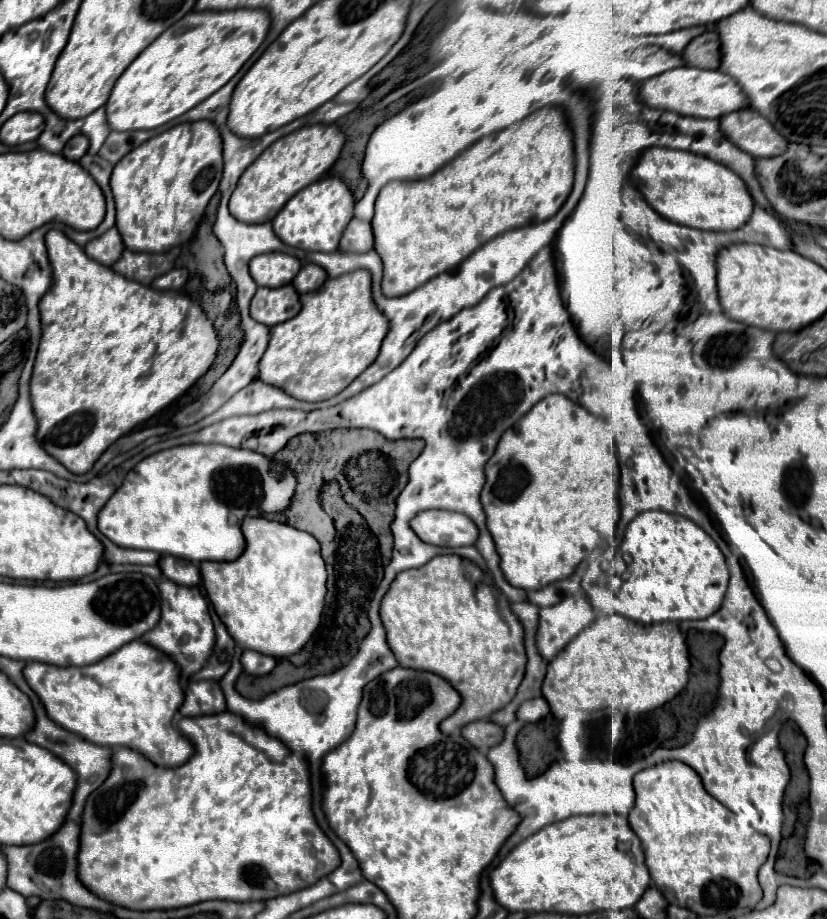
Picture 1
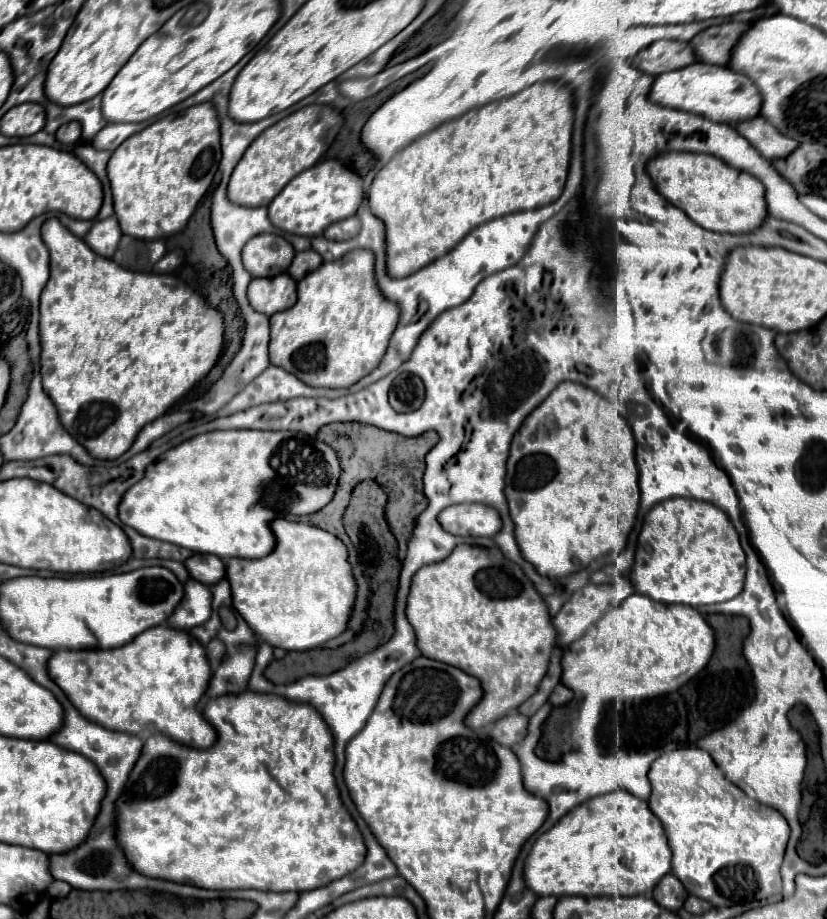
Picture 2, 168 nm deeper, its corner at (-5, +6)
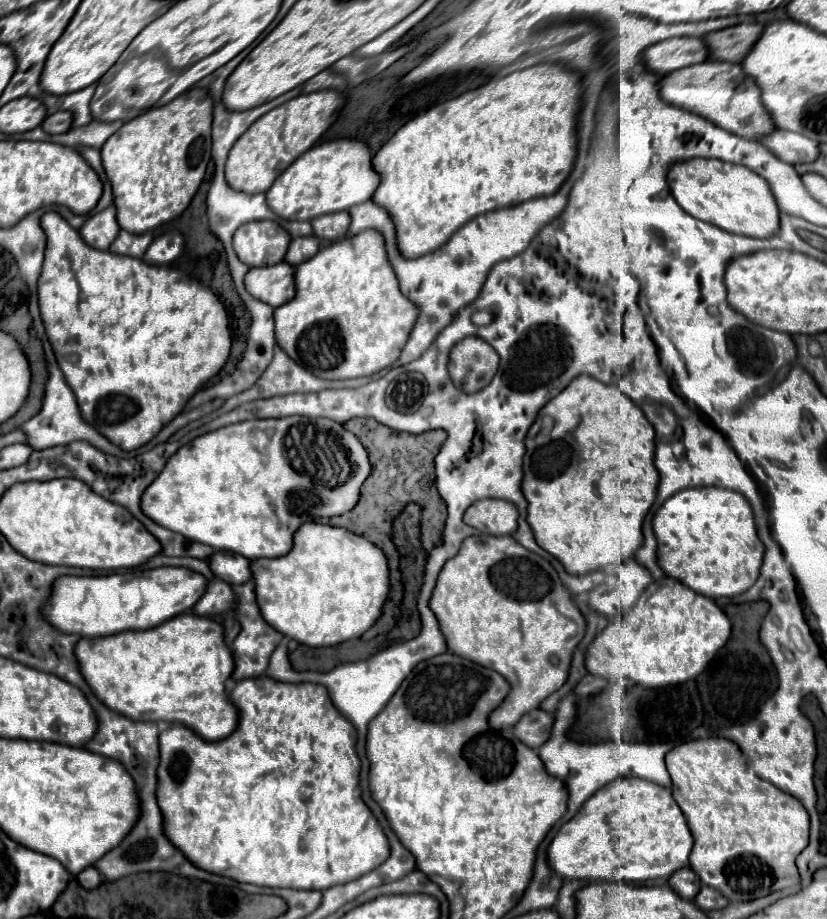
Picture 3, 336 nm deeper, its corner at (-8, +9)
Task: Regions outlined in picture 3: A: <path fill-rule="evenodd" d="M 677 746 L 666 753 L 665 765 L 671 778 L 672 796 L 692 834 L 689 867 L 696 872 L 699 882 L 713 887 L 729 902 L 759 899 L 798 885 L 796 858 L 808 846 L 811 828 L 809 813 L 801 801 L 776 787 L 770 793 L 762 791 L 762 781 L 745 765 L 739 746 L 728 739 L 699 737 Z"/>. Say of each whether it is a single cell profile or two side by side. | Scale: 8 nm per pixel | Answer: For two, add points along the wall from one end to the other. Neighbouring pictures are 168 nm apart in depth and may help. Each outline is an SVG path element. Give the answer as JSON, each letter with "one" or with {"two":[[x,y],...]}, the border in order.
{"A":"one"}

